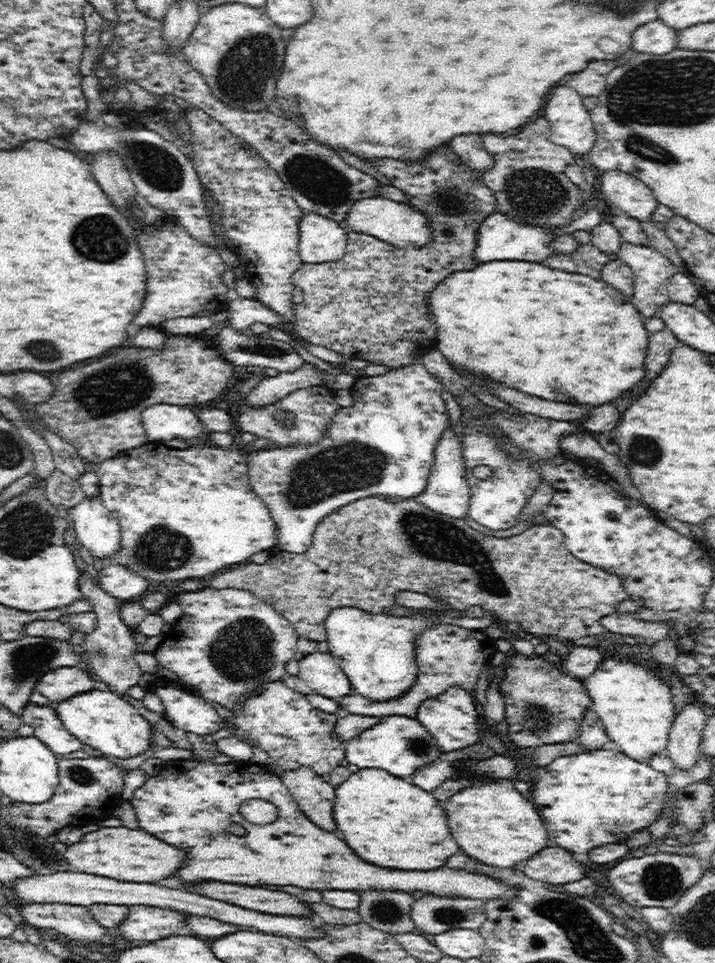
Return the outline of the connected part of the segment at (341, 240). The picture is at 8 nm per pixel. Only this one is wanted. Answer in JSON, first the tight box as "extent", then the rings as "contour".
{"extent":[299,213,348,263],"contour":[[[304,213],[299,222],[299,256],[304,263],[344,258],[348,231],[339,222],[318,213]]]}

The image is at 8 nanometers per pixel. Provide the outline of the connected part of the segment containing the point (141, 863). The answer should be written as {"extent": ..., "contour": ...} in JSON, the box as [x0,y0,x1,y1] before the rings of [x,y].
{"extent":[64,825,186,883],"contour":[[[124,825],[119,827],[102,827],[84,834],[81,841],[68,845],[64,854],[73,870],[89,875],[105,876],[111,879],[153,883],[170,878],[184,862],[186,852],[172,848],[154,835],[142,830],[132,830]]]}

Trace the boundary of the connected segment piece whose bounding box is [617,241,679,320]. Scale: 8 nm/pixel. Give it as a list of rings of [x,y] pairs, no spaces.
[[[626,241],[621,244],[617,256],[630,266],[635,276],[634,294],[630,298],[632,304],[636,306],[646,320],[657,316],[661,308],[670,301],[667,284],[669,278],[679,271],[678,267],[659,250],[650,246],[638,246]]]

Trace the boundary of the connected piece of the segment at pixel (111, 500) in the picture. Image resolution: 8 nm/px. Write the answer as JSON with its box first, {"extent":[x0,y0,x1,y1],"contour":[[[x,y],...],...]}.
{"extent":[94,442,278,582],"contour":[[[148,442],[122,451],[100,464],[94,474],[100,483],[99,497],[117,518],[122,542],[107,562],[117,562],[156,582],[198,579],[232,564],[246,562],[254,552],[273,548],[278,538],[274,519],[266,504],[248,482],[248,460],[236,450],[192,445],[186,450]]]}

